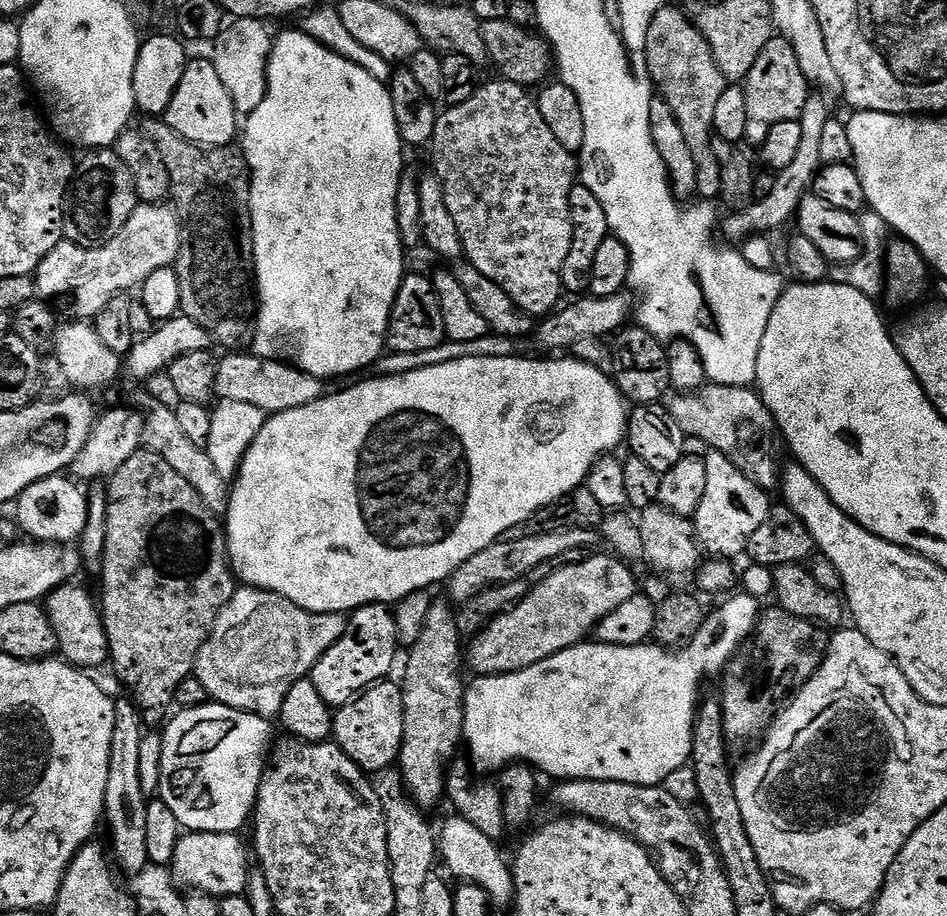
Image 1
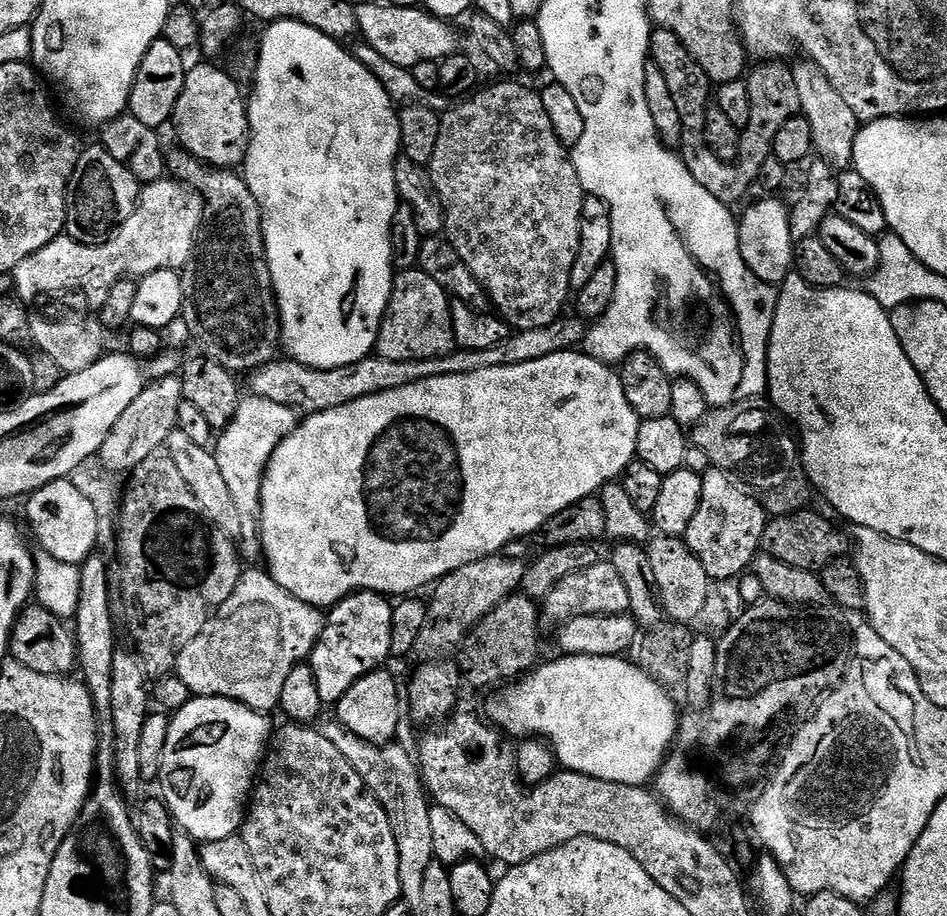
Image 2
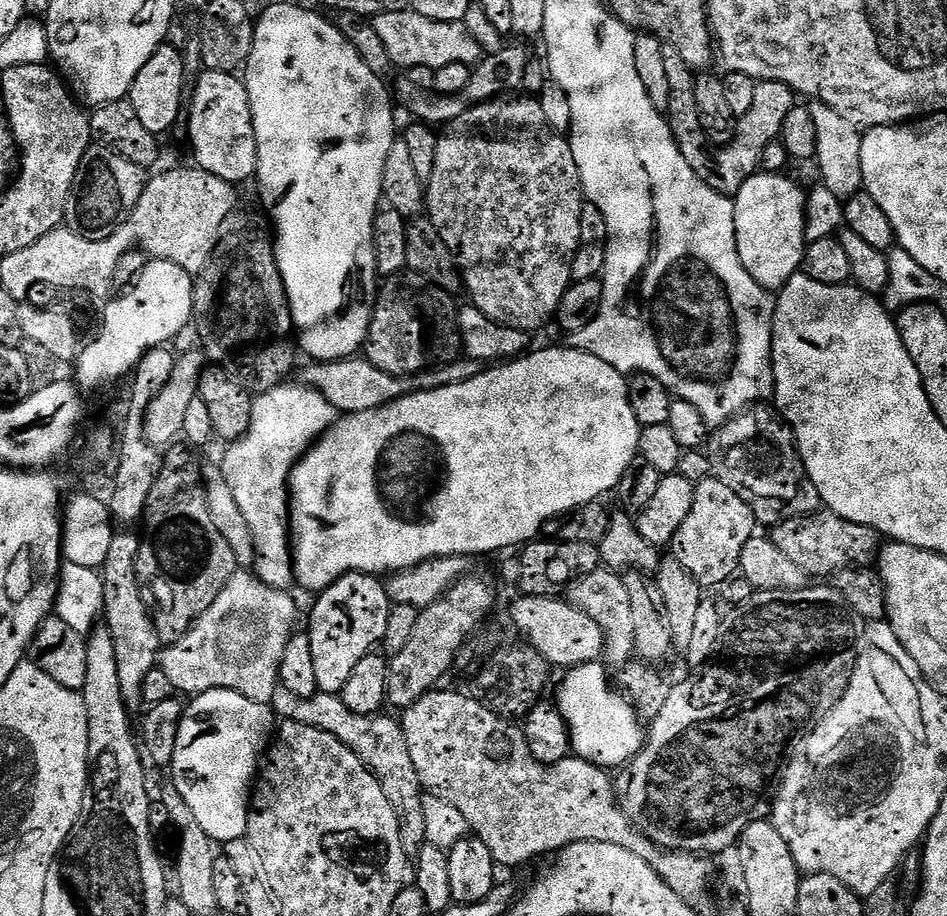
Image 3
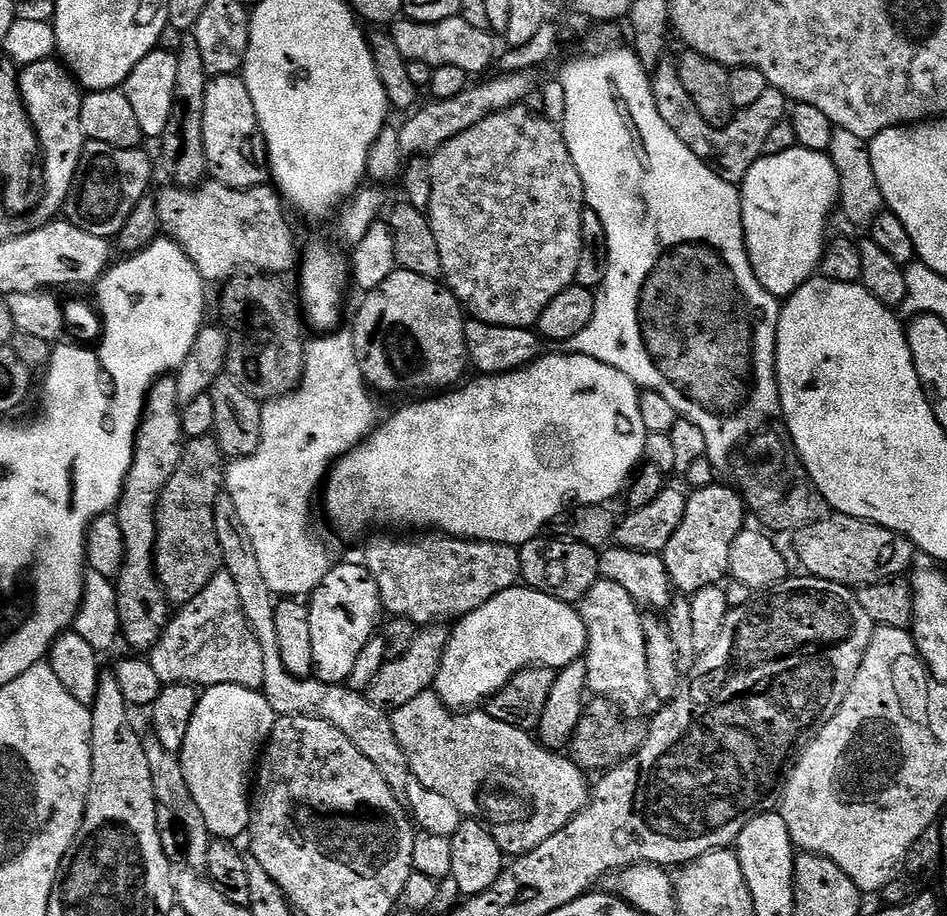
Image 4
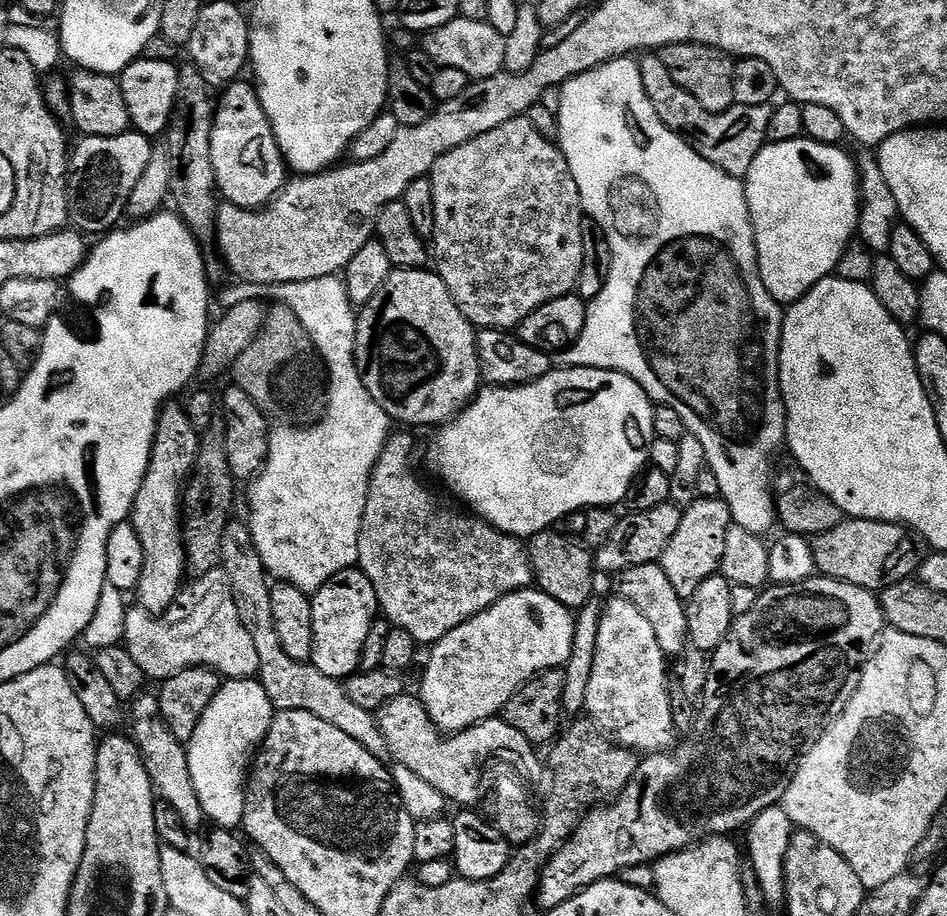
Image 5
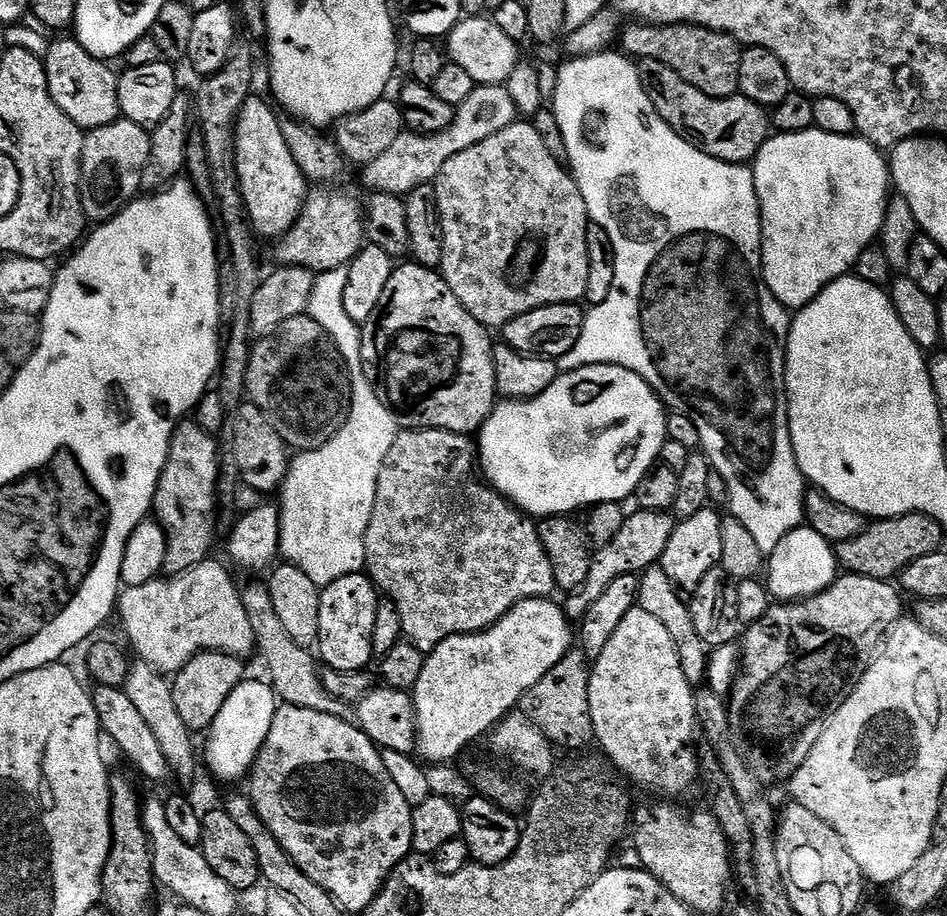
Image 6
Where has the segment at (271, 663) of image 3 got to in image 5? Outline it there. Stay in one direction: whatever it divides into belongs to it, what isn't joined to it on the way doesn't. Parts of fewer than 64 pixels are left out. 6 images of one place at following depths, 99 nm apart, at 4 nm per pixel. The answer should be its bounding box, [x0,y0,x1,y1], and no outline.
[122,584,260,682]

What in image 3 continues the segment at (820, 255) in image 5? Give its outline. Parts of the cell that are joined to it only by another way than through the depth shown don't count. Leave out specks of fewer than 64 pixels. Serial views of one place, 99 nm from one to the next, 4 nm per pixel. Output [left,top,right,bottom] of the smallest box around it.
[734,171,806,290]

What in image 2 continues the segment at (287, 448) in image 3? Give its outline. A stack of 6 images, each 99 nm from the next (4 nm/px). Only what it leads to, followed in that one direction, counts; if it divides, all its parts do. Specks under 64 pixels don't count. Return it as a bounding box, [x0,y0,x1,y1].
[214,395,297,562]

